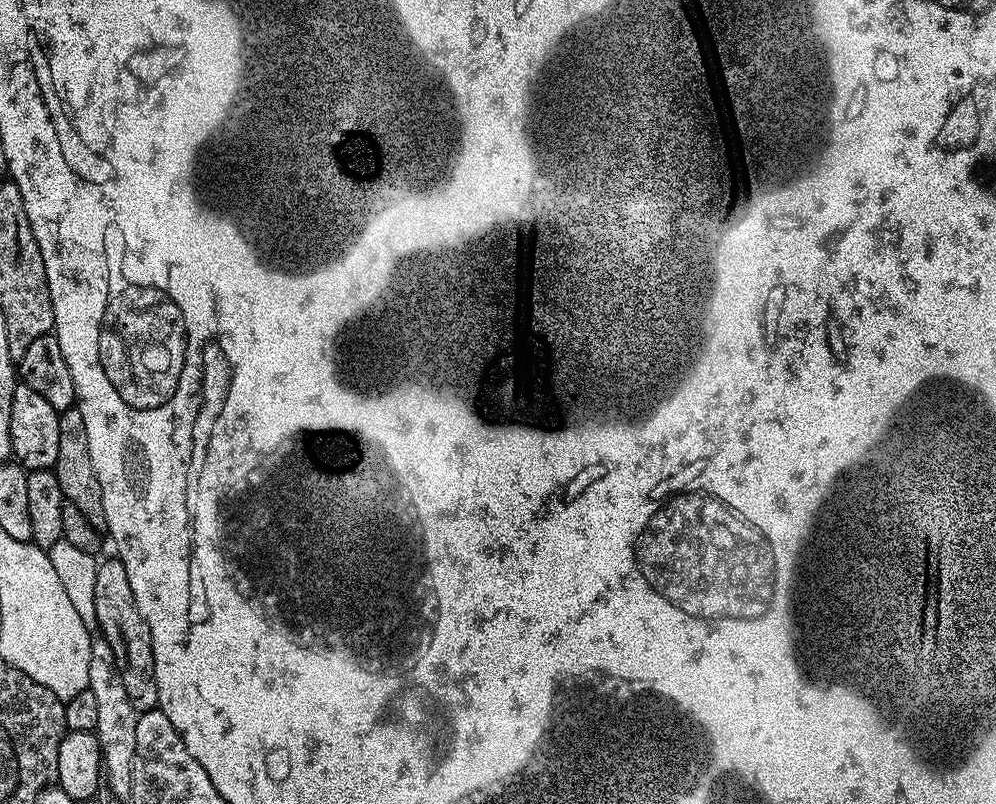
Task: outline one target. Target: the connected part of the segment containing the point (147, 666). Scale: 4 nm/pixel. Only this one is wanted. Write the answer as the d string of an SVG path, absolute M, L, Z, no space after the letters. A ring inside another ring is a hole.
M118 558L101 559L96 565L94 574L94 614L95 627L99 635L110 642L110 650L114 650L114 662L118 666L118 674L122 678L122 687L130 697L130 706L134 706L137 714L149 712L158 705L158 686L154 678L154 650L150 638L150 626L146 626L146 618L138 610L138 602L134 602L134 590L130 590L130 577L126 574L126 566Z

